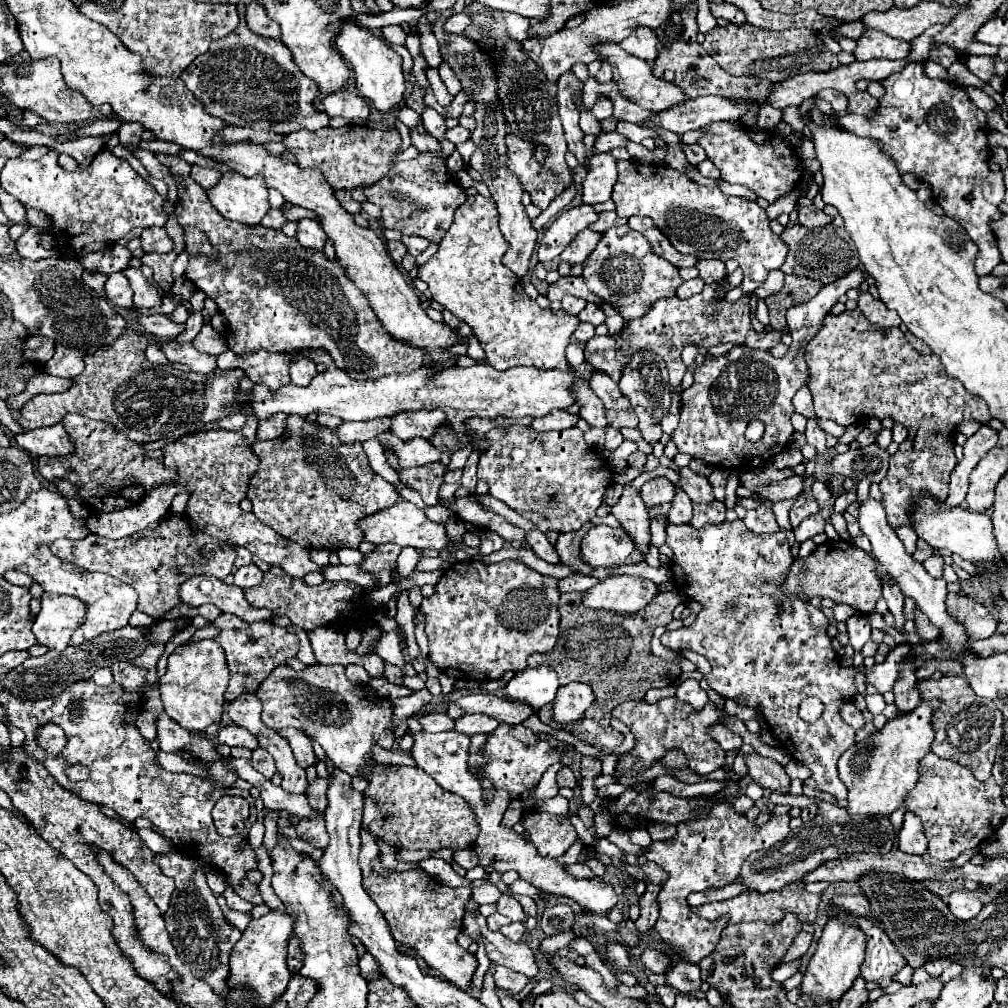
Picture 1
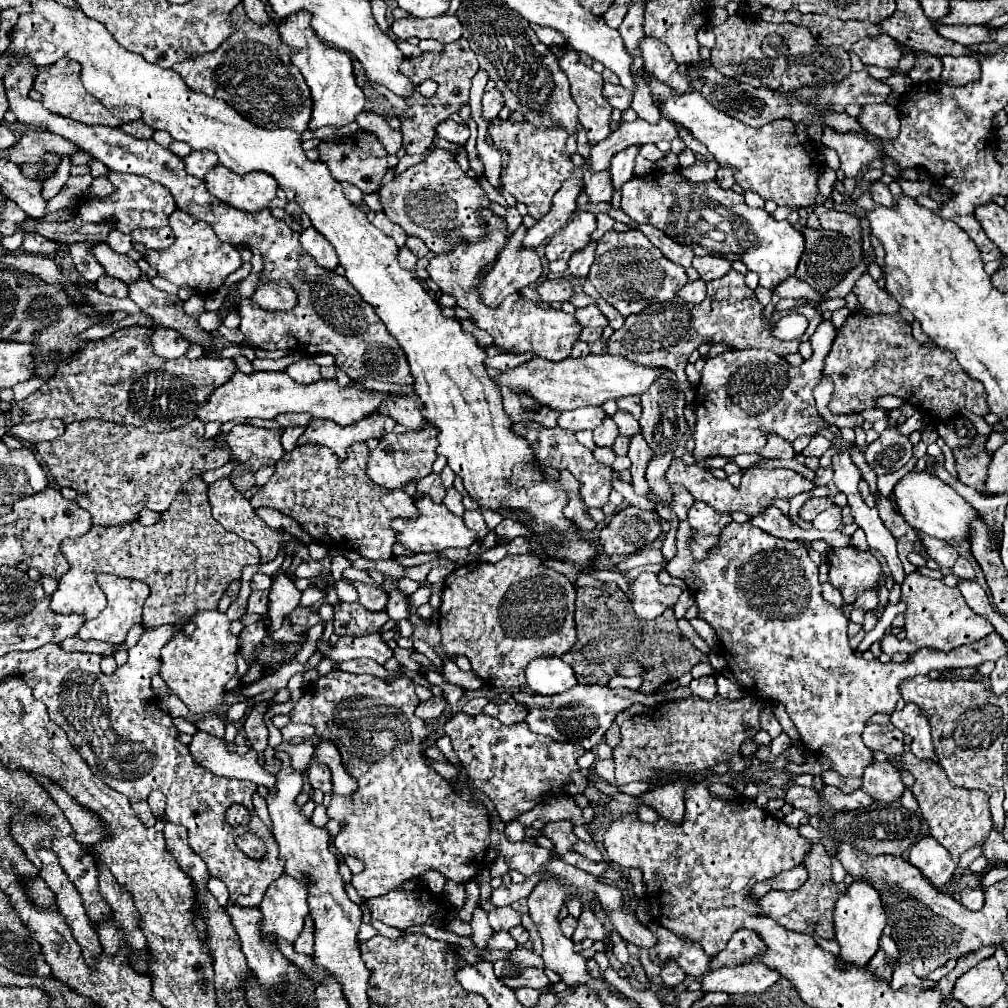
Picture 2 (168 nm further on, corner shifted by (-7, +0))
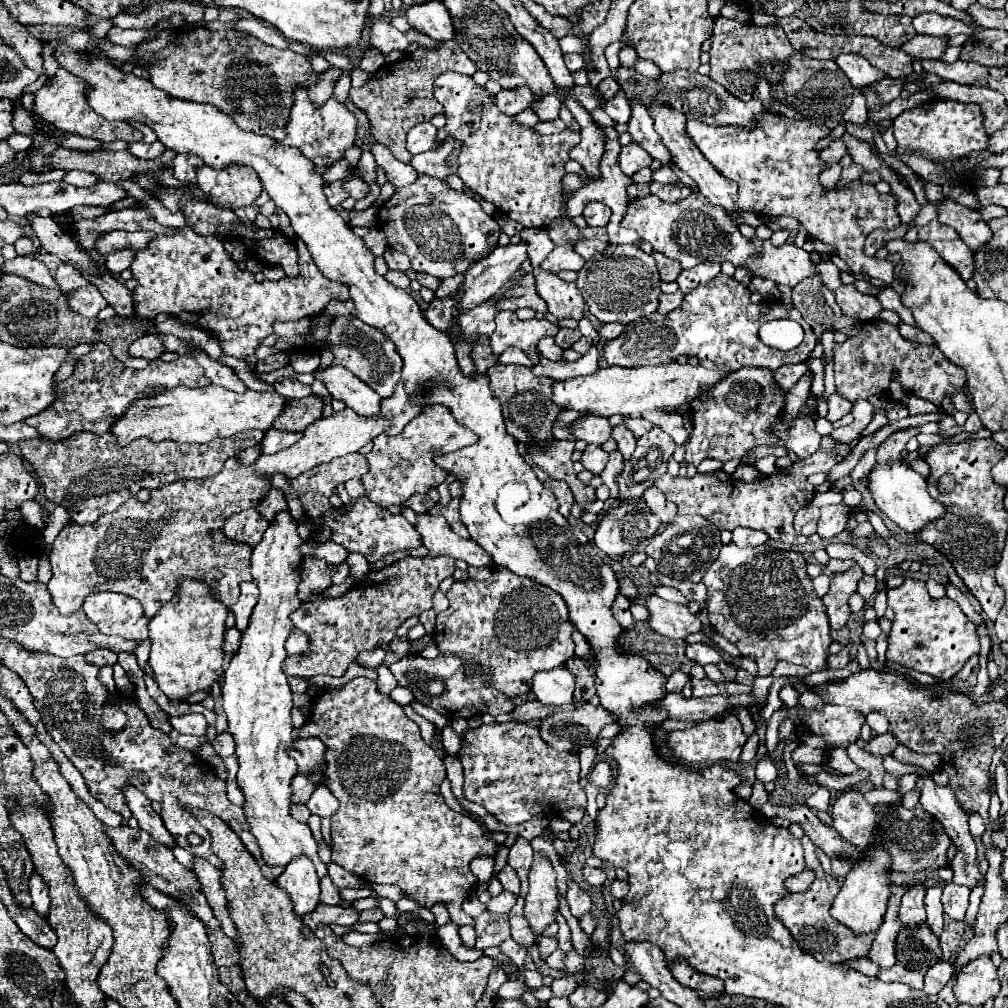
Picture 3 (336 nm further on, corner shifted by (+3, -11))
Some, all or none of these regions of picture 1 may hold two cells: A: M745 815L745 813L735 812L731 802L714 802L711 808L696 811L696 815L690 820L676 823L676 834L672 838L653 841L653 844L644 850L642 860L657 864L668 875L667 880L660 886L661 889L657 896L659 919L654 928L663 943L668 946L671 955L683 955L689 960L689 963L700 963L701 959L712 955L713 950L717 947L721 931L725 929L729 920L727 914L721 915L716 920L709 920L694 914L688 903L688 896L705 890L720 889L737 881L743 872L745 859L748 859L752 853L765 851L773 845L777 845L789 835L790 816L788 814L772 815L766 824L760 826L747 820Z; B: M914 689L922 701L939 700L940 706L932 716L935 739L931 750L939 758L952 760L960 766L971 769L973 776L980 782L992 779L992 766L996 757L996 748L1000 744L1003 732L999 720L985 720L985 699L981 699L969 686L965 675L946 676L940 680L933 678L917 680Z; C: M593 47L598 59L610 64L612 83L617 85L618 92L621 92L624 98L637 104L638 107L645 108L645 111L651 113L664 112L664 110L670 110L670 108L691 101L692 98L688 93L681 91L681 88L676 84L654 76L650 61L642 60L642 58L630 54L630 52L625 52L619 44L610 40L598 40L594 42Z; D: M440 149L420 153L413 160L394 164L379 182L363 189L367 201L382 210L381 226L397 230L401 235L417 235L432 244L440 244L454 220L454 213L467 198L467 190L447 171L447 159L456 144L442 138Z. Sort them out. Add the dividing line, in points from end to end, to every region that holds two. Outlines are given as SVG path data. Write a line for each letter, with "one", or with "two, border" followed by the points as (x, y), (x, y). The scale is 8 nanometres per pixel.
A: one
B: one
C: one
D: one

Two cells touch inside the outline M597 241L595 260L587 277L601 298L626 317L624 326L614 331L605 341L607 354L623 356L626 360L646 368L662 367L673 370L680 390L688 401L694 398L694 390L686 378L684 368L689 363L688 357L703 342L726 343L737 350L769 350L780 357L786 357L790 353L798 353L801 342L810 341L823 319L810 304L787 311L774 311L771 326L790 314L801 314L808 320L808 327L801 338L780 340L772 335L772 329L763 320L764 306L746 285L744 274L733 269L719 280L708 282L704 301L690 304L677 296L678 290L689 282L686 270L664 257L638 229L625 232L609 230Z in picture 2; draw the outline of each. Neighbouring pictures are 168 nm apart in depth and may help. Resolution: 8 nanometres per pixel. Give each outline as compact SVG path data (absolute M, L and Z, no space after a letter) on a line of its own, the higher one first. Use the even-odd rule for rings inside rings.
M638 229L625 232L609 230L597 241L595 260L587 277L601 298L621 312L622 316L642 312L649 304L672 300L678 290L689 282L686 270L664 257Z
M733 269L719 280L707 283L707 293L700 304L684 302L676 295L672 300L649 304L642 312L626 317L624 326L614 331L614 334L605 341L607 354L623 356L626 360L646 368L662 367L673 370L678 378L680 390L684 392L686 400L690 401L694 398L694 390L693 385L686 378L684 368L689 363L688 357L703 342L726 343L737 350L769 350L780 357L786 357L790 353L798 353L801 342L810 341L810 337L823 319L810 304L787 311L774 311L771 316L771 326L790 314L801 314L808 320L808 327L801 338L784 341L772 335L772 329L763 320L763 309L764 306L758 302L753 290L746 285L745 275Z

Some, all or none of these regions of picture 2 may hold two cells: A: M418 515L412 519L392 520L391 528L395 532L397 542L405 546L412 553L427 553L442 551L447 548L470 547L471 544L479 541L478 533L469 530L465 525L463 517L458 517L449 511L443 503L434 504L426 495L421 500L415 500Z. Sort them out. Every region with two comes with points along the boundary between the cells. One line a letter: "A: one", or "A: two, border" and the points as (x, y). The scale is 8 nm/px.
A: one

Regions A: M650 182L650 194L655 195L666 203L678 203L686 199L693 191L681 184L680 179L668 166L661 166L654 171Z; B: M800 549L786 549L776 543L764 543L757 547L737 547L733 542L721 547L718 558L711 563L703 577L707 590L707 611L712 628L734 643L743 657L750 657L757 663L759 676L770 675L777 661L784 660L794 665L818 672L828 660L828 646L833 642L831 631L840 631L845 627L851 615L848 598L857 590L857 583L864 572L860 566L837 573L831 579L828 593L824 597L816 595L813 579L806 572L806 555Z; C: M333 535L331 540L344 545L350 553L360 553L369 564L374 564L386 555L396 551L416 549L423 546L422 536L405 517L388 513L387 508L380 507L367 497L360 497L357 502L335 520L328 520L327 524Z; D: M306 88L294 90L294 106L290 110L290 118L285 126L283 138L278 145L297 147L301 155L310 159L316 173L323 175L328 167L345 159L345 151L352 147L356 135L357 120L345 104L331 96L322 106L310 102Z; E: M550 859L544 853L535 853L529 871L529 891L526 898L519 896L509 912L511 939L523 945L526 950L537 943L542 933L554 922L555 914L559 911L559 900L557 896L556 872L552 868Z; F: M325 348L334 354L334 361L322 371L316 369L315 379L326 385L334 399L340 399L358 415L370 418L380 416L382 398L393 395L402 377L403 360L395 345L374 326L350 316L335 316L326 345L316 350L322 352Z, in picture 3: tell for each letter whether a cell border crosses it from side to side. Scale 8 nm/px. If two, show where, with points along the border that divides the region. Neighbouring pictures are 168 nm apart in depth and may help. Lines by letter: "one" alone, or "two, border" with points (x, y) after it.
A: two, border (653, 180), (662, 184), (680, 183)
B: two, border (821, 597), (825, 614), (831, 630)
C: one
D: one
E: two, border (525, 898), (523, 914), (537, 939)
F: two, border (333, 364), (344, 366), (383, 397)

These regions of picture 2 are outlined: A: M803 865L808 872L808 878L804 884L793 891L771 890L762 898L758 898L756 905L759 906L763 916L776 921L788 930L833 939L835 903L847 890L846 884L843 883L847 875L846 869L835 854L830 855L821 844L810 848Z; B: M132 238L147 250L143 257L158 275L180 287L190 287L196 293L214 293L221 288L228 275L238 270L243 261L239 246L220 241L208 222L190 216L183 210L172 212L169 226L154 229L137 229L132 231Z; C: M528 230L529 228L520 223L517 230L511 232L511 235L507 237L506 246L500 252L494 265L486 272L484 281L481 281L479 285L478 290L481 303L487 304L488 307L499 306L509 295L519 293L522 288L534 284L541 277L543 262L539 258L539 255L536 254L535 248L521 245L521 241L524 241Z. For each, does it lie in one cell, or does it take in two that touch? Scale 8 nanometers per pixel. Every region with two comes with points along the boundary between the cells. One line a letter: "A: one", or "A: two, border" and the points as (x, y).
A: two, border (830, 855), (830, 878), (836, 883), (842, 883)
B: two, border (168, 227), (171, 229), (174, 237), (171, 244), (161, 249), (147, 249)
C: one

